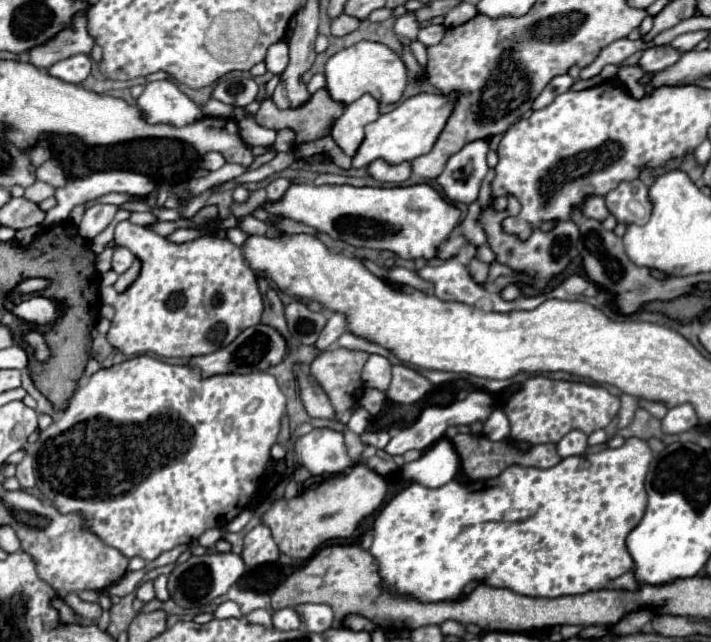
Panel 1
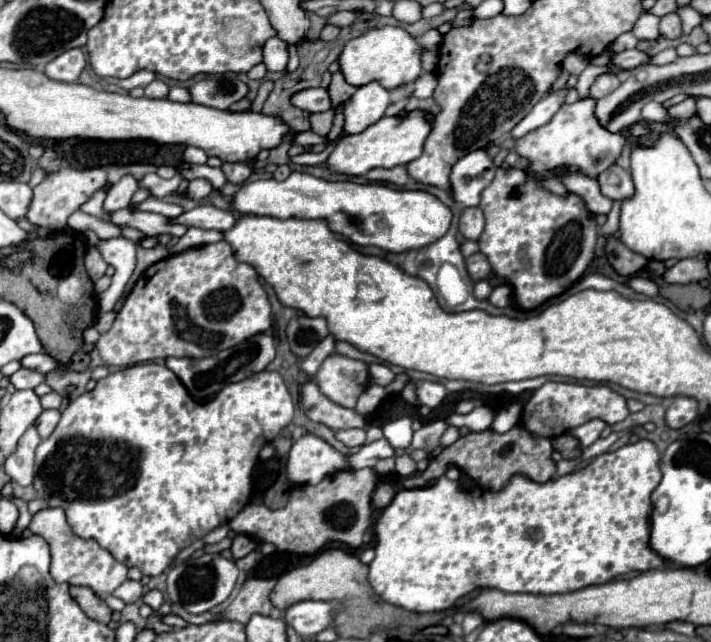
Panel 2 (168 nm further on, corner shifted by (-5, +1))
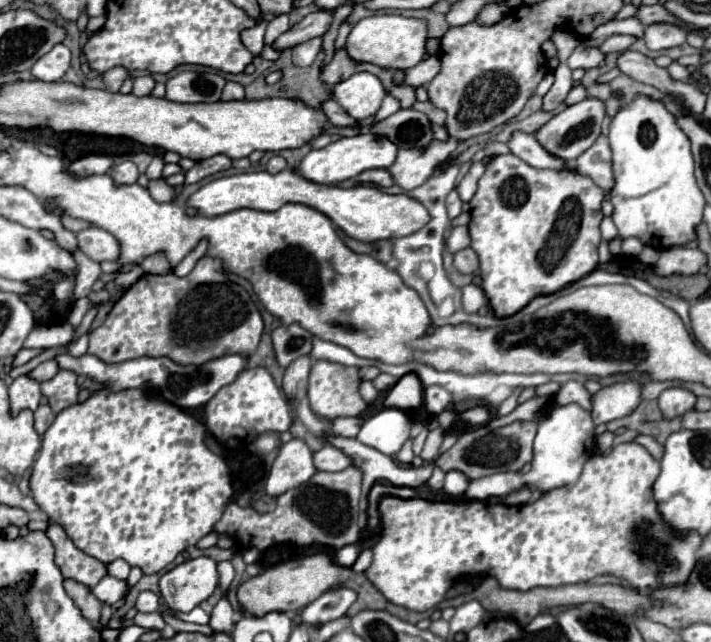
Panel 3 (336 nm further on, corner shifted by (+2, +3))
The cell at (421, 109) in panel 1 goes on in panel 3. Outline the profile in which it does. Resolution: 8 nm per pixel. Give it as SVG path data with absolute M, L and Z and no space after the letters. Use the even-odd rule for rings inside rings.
M361 133L355 137L341 137L323 149L309 151L307 157L303 157L303 161L299 165L299 171L305 179L309 179L313 183L333 185L333 183L351 179L367 169L377 169L377 167L387 169L393 165L395 159L397 159L397 145L393 141L389 141L387 137L377 137L373 133Z

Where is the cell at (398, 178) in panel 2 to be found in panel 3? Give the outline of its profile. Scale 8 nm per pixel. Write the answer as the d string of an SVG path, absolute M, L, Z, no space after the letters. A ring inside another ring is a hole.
M369 169L369 171L363 171L361 175L355 177L357 183L373 183L373 185L379 185L379 187L391 187L395 181L391 177L391 173L387 169Z

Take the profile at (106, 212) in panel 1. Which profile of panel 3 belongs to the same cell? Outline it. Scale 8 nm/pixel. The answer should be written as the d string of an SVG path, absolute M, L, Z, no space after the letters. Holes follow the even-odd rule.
M125 161L125 163L117 165L117 167L113 167L113 171L111 171L111 177L113 177L115 185L129 185L129 183L135 183L135 181L137 181L137 177L139 177L139 171L137 171L135 163L131 163L131 161Z

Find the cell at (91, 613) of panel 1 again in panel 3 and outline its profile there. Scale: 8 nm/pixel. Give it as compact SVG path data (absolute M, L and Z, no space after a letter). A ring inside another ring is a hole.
M65 579L65 591L77 603L77 607L81 609L85 619L89 619L91 623L99 621L99 617L101 617L101 601L91 593L89 587L85 587L83 583L77 583L73 579Z

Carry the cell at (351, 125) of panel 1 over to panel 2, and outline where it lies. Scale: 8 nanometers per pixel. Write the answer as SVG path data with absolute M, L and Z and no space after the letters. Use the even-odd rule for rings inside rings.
M378 81L360 85L356 93L346 101L344 133L346 135L362 133L366 127L384 117L388 105L390 105L388 89L384 89Z

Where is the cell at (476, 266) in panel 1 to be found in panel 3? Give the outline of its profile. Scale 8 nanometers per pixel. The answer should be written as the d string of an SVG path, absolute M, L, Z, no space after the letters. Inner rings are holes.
M467 247L467 249L461 249L455 253L453 265L459 273L475 273L479 269L479 259L477 259L475 251Z

